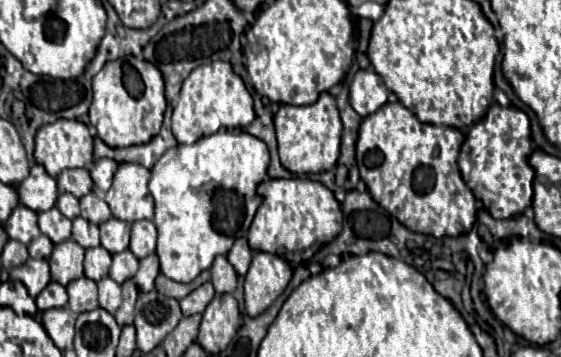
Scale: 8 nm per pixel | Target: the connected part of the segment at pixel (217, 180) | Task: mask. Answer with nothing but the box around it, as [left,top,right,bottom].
[149,129,267,283]

